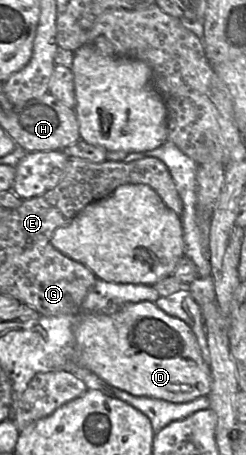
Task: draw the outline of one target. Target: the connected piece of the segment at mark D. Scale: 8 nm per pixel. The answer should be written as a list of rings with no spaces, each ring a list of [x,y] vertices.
[[[154,302],[128,303],[109,314],[81,314],[75,329],[73,361],[109,385],[136,397],[148,397],[171,403],[187,403],[208,396],[212,386],[212,371],[203,360],[197,340],[190,327],[172,317]]]

